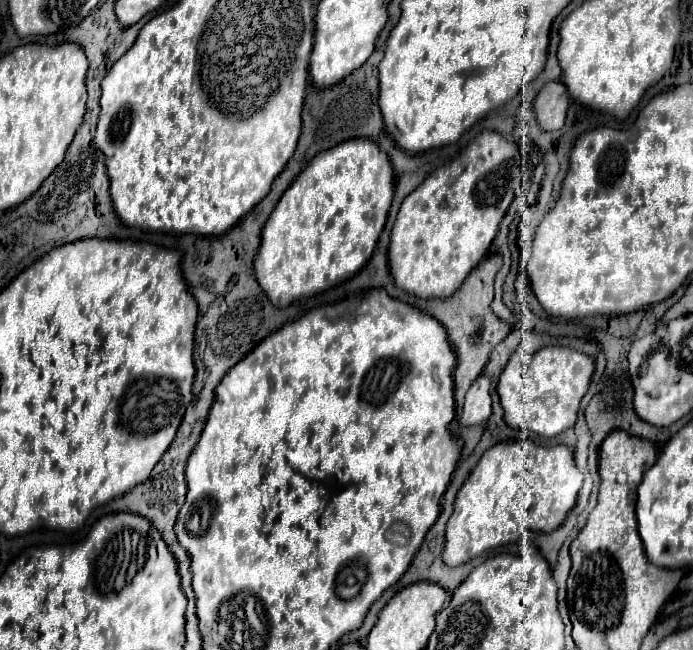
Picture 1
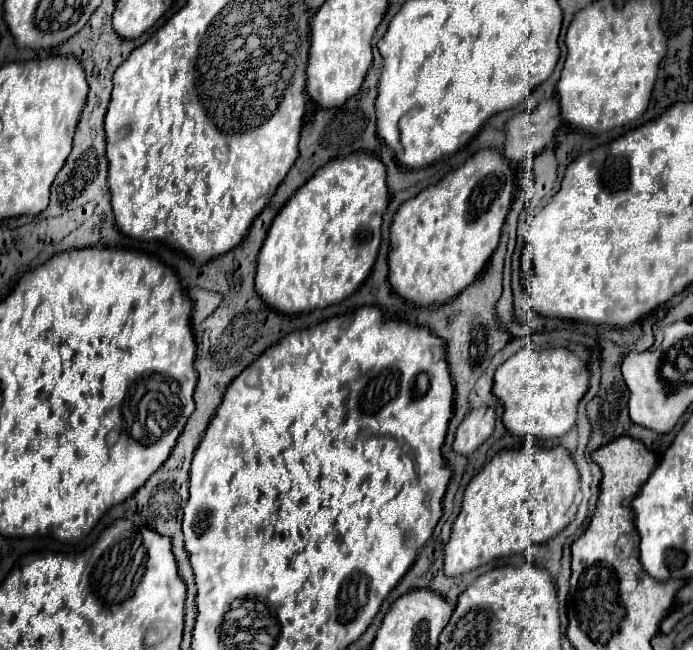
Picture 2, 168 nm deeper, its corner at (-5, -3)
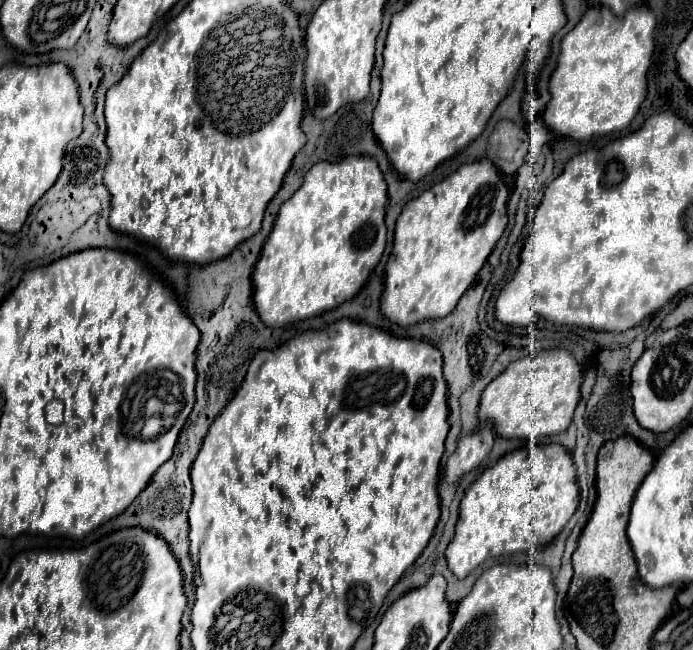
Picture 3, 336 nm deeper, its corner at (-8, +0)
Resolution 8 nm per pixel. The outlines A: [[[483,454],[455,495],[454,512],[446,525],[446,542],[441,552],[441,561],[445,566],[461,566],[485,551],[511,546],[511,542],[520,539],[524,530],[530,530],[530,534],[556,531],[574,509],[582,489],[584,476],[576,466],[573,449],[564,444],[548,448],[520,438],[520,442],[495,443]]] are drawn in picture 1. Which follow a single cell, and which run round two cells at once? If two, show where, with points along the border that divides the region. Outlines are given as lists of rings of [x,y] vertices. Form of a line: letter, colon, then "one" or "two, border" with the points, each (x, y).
A: one

